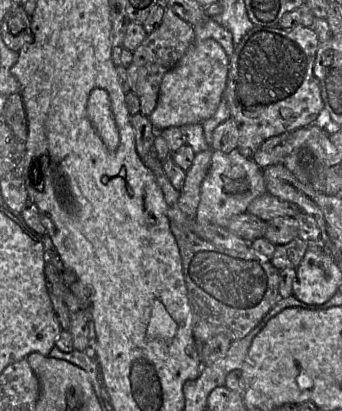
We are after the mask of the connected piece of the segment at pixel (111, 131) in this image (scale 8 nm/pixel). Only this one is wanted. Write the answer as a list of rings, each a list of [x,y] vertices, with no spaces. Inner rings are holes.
[[[94,88],[87,102],[88,117],[110,151],[115,151],[119,145],[119,131],[111,110],[108,92],[102,88]]]

